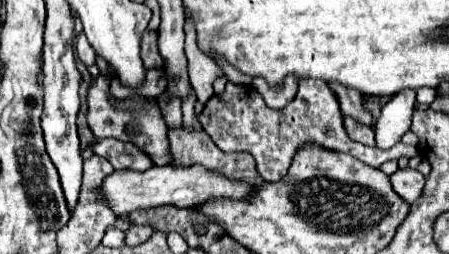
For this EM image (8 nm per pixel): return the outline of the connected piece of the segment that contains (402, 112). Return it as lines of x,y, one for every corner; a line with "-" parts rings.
406,89
404,93
396,93
382,107
382,113
374,123
378,149
390,149
396,143
400,143
402,135
410,129
414,105
416,105
416,91

